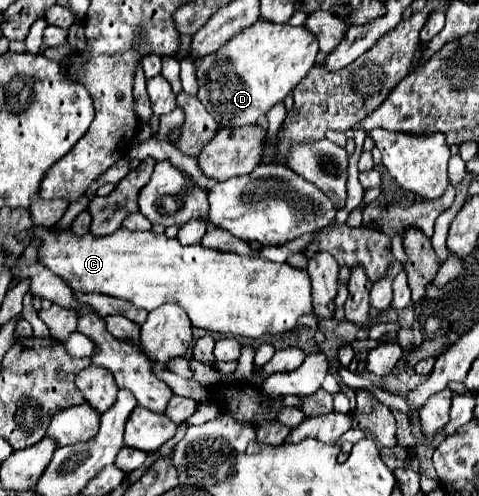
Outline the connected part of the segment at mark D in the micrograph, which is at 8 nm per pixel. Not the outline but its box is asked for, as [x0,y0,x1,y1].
[197,19,319,127]

